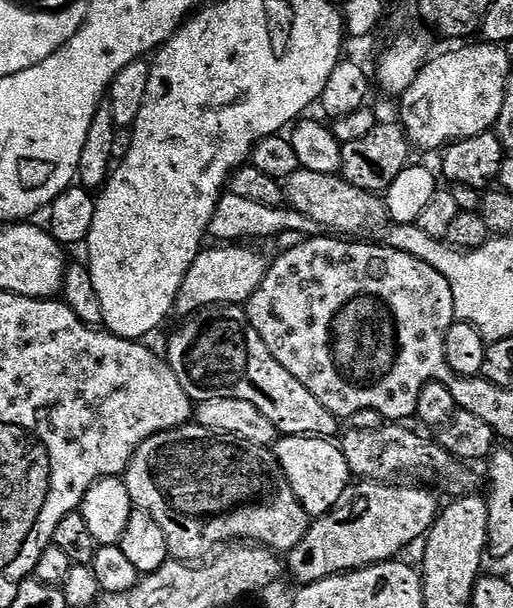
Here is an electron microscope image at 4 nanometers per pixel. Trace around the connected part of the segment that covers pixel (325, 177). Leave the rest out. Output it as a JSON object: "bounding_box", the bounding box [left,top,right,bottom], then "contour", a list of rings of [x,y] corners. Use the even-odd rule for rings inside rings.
{"bounding_box":[283,168,390,238],"contour":[[[301,168],[283,181],[283,187],[285,189],[285,204],[288,207],[294,208],[299,214],[303,214],[307,218],[315,218],[315,222],[319,222],[321,229],[328,230],[330,233],[340,234],[345,238],[361,238],[364,237],[361,236],[364,232],[378,231],[377,233],[380,233],[390,223],[385,201],[378,193],[359,190],[347,183],[340,174],[321,174]]]}

